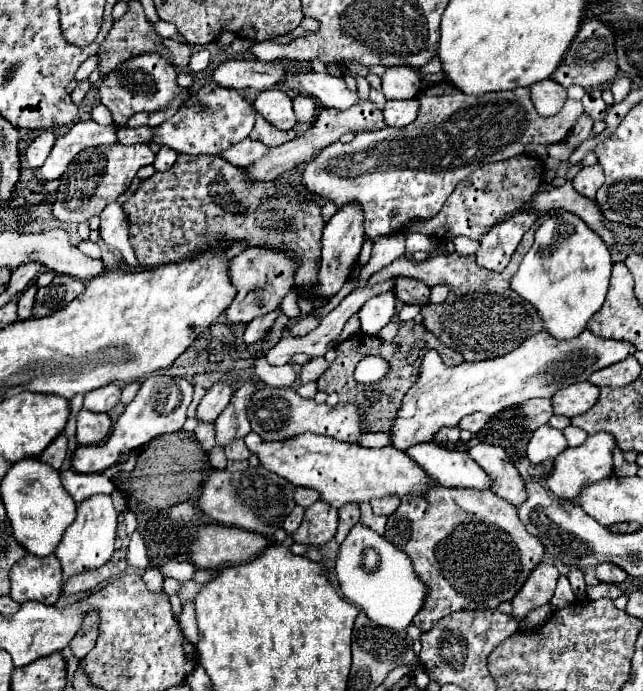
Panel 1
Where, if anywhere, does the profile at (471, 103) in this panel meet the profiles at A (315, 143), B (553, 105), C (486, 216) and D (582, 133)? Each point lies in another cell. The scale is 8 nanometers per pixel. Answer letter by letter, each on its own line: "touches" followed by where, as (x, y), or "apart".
A: touches (322, 148)
B: touches (538, 112)
C: touches (457, 184)
D: touches (572, 127)

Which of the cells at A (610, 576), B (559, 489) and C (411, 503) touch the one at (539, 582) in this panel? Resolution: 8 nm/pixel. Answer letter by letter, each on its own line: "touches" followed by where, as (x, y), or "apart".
A: apart
B: apart
C: touches (526, 581)

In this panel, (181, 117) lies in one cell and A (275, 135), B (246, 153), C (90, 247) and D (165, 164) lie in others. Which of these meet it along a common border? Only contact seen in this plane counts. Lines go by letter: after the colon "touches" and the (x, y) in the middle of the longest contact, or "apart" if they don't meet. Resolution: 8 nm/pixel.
A: touches (254, 124)
B: touches (233, 144)
C: apart
D: touches (170, 148)

